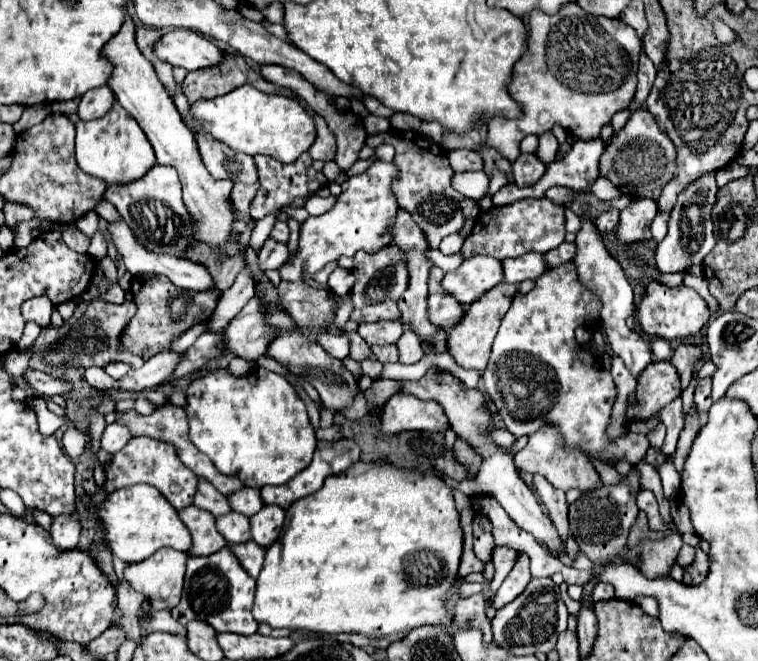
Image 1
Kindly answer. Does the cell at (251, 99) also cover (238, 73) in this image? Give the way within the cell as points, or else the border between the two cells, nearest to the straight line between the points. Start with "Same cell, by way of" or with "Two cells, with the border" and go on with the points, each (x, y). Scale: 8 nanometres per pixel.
Two cells, with the border (191, 104), (227, 95), (230, 91), (244, 85), (255, 87), (264, 93), (282, 94), (296, 98)

